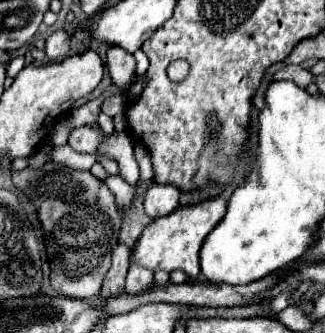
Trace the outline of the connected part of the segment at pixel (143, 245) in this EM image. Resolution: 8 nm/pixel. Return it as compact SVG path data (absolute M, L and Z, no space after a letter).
M214 198L196 206L178 206L172 214L162 216L152 220L140 234L136 246L132 248L132 262L148 268L148 270L164 270L164 272L174 272L182 270L190 280L196 280L200 274L200 262L198 262L198 252L208 236L208 232L222 220L226 214L226 200L224 198Z

